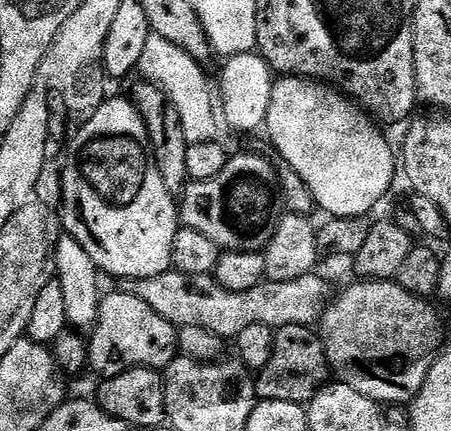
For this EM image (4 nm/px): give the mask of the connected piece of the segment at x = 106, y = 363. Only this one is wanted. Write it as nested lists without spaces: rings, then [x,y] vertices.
[[[129,291],[102,294],[99,318],[89,333],[89,365],[100,373],[100,378],[116,377],[130,369],[163,371],[178,353],[179,329],[169,319],[157,315],[145,299]]]

